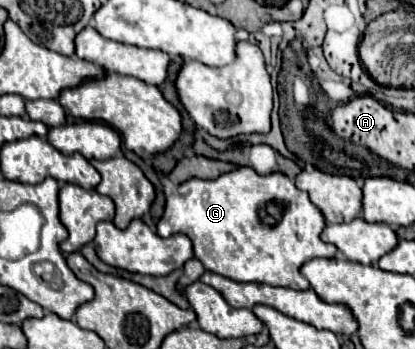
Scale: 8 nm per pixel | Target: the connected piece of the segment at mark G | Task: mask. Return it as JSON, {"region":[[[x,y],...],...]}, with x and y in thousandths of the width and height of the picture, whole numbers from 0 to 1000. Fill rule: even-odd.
{"region":[[[571,479],[523,513],[455,513],[436,524],[398,576],[378,673],[451,673],[489,765],[561,805],[745,828],[745,805],[720,782],[720,765],[754,736],[802,736],[812,719],[769,685],[778,650],[773,605],[692,501],[624,501],[610,479]],[[648,576],[682,587],[677,628],[663,645],[643,645],[624,622],[624,599]]]}

